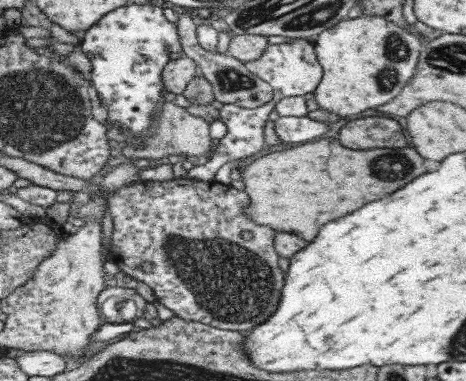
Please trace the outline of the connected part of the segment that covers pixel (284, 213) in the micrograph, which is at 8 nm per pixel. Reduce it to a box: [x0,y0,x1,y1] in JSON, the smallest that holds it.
[237,137,426,242]

